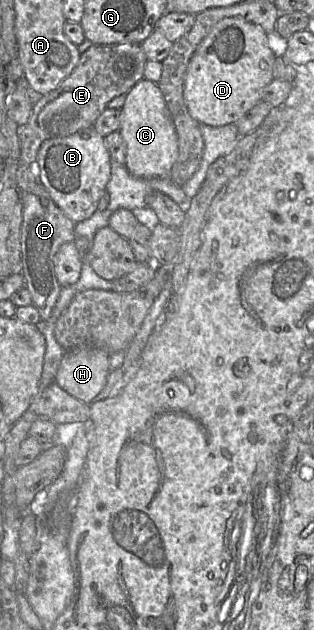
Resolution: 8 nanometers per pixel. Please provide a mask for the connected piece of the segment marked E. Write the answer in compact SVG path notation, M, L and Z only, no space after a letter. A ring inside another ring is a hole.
M137 43L93 44L82 53L72 73L53 91L42 95L33 105L28 122L18 126L21 165L36 163L38 150L45 140L67 137L93 126L113 98L126 95L136 83L144 79L147 61L141 44Z

